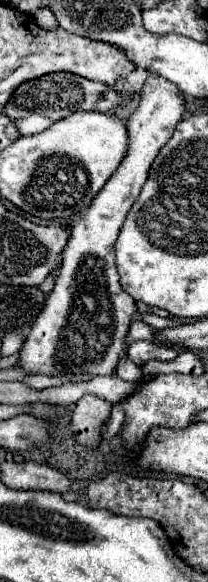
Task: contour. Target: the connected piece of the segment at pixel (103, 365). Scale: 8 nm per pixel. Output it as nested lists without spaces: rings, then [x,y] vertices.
[[[148,76],[142,88],[138,110],[128,118],[128,150],[122,164],[92,200],[86,216],[72,228],[72,236],[62,252],[58,280],[54,282],[48,300],[34,322],[22,350],[20,366],[32,374],[90,374],[112,376],[116,364],[124,356],[126,334],[130,328],[136,302],[120,286],[114,264],[114,242],[124,224],[128,210],[138,198],[148,170],[160,148],[174,134],[184,112],[184,94],[158,76]]]

